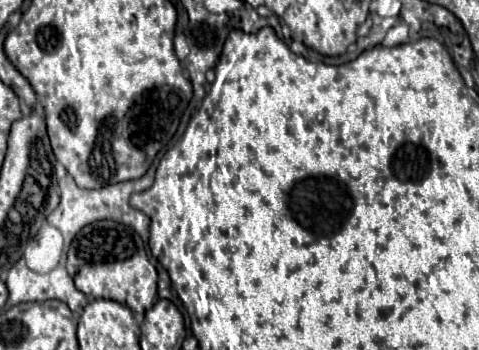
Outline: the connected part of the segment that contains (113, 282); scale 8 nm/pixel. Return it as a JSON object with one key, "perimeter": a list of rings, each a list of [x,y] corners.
{"perimeter":[[[95,221],[85,225],[71,241],[67,271],[75,287],[87,293],[87,297],[121,301],[121,305],[129,305],[133,313],[143,315],[157,301],[157,271],[147,257],[143,239],[131,227],[117,221]]]}

